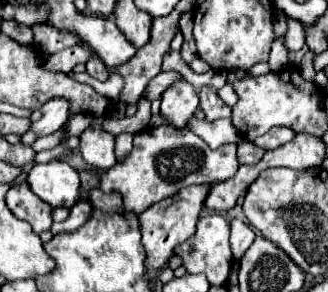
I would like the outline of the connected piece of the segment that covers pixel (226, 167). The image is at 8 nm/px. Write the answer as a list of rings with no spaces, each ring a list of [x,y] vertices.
[[[168,122],[156,128],[148,126],[146,130],[134,134],[134,146],[130,154],[100,174],[100,190],[118,190],[124,198],[124,206],[140,214],[156,200],[172,196],[180,188],[226,180],[236,174],[236,168],[236,144],[224,144],[212,150],[200,136],[192,134],[190,130],[180,130]]]

